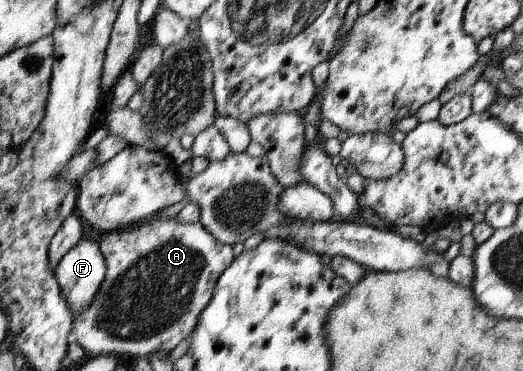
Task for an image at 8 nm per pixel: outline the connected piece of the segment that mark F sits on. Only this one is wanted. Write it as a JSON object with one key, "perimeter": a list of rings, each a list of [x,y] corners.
{"perimeter":[[[84,239],[58,262],[54,273],[76,317],[90,308],[105,280],[106,272],[106,262],[100,246]]]}

